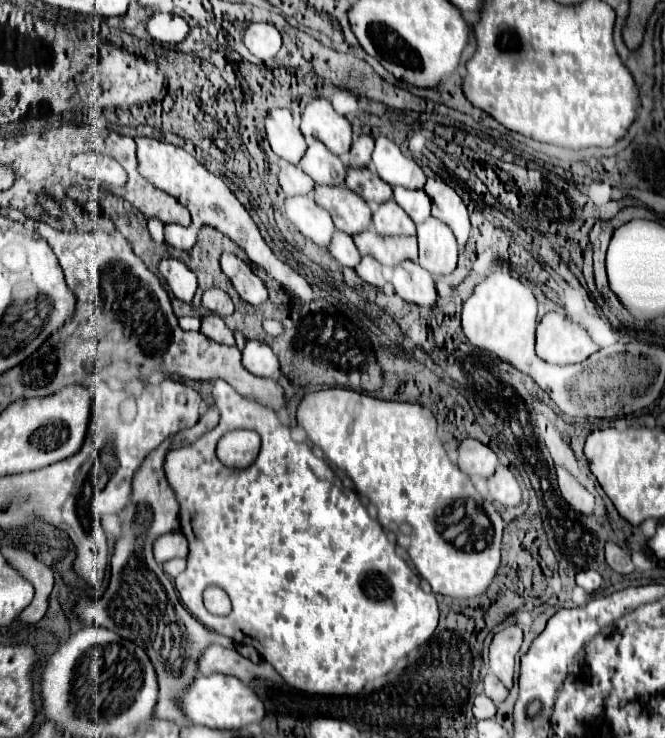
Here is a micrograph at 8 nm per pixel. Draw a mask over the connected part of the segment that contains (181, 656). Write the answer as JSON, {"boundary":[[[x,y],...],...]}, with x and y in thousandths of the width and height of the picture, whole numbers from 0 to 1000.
{"boundary":[[[257,596],[230,610],[200,648],[200,683],[194,683],[194,688],[188,688],[188,694],[182,696],[185,726],[173,734],[173,748],[167,753],[167,783],[158,802],[140,813],[137,808],[119,810],[110,827],[125,843],[158,848],[179,862],[212,873],[218,883],[224,883],[239,919],[236,970],[272,978],[275,970],[263,957],[266,938],[278,932],[278,927],[284,927],[281,916],[293,916],[296,889],[302,889],[302,878],[311,878],[314,873],[338,873],[338,864],[326,856],[311,854],[278,827],[278,821],[266,810],[260,789],[254,786],[248,772],[233,764],[227,751],[227,734],[236,726],[269,713],[272,688],[263,664],[254,659],[245,637],[248,615],[254,607]]]}

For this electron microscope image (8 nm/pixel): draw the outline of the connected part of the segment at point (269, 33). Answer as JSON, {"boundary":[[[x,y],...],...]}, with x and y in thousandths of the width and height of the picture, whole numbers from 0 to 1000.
{"boundary":[[[374,33],[365,43],[365,60],[368,65],[389,81],[408,81],[417,76],[423,65],[423,46],[408,33]]]}

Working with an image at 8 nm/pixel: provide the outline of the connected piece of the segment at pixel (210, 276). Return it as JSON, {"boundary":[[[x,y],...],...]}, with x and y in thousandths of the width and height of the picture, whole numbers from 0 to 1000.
{"boundary":[[[305,314],[299,317],[296,333],[284,341],[284,363],[299,377],[296,396],[308,396],[317,388],[326,388],[338,396],[353,396],[344,377],[329,363],[329,347],[332,341],[323,341],[323,325],[335,325],[335,317],[329,314]]]}

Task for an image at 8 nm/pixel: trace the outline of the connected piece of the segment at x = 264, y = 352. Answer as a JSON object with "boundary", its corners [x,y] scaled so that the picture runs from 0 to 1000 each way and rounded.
{"boundary":[[[371,461],[365,474],[365,493],[374,504],[395,512],[414,512],[423,501],[423,493],[411,480],[411,474],[386,461]]]}

